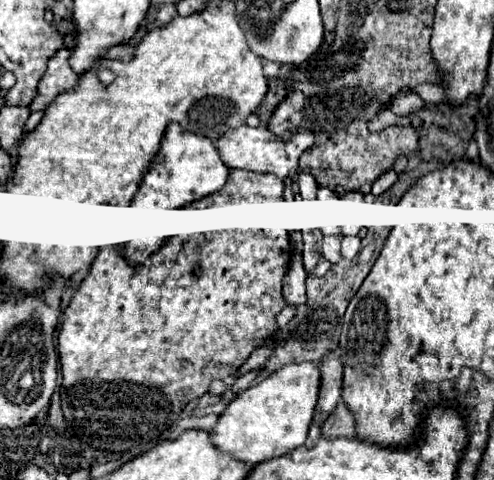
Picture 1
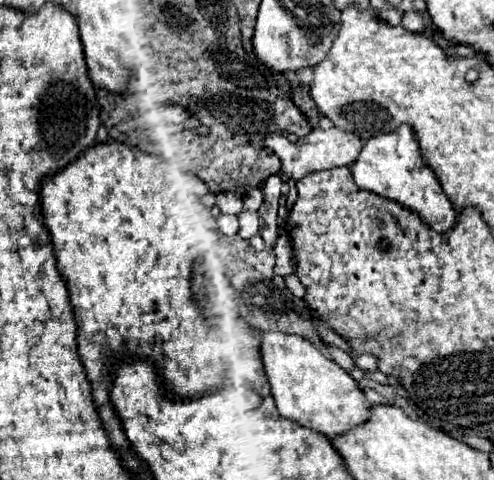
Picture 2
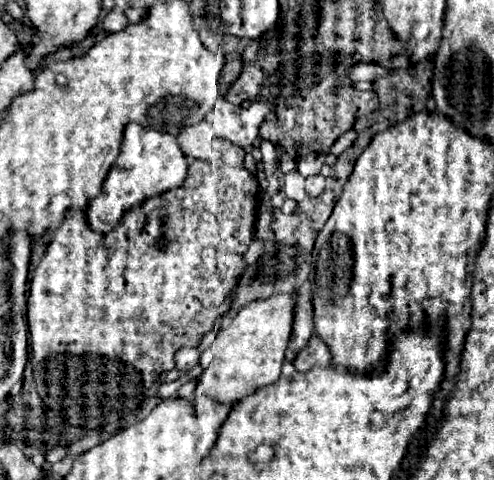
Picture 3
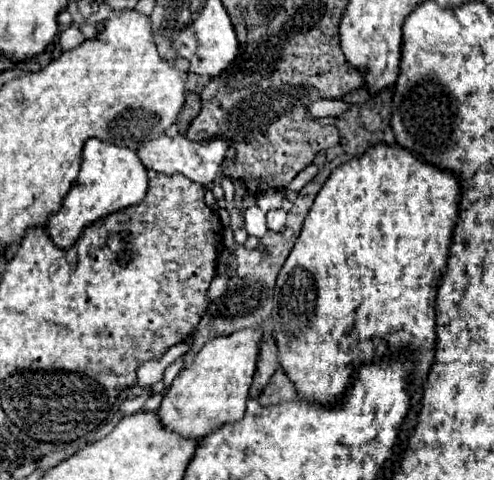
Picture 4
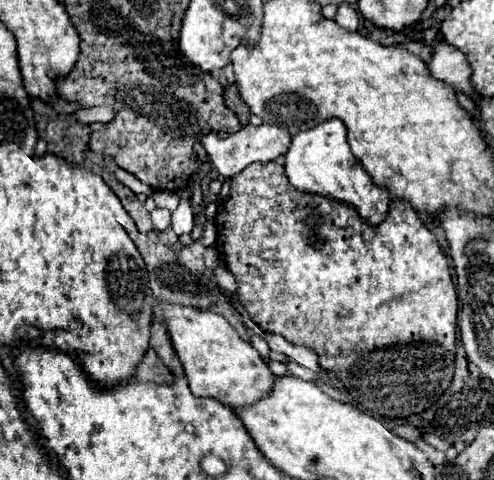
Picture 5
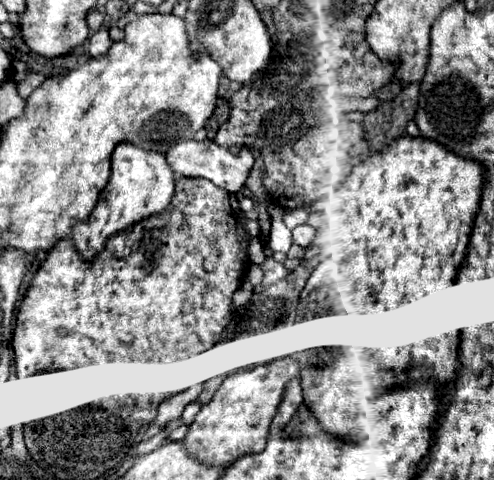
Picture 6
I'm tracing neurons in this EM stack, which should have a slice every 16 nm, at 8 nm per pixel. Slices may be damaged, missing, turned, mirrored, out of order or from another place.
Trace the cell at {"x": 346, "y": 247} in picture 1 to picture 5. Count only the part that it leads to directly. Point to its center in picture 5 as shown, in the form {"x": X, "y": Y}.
{"x": 160, "y": 218}

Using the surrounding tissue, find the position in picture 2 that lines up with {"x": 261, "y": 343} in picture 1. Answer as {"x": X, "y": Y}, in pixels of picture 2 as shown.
{"x": 321, "y": 315}

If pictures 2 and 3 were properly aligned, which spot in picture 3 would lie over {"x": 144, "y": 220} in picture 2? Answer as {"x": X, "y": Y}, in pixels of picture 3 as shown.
{"x": 395, "y": 195}

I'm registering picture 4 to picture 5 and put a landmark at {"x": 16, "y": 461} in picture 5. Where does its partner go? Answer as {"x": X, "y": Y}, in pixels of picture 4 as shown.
{"x": 425, "y": 465}

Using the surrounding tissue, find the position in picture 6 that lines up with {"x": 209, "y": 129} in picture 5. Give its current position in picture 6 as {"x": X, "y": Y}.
{"x": 246, "y": 144}

